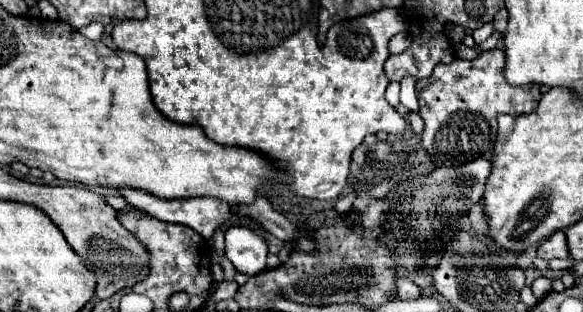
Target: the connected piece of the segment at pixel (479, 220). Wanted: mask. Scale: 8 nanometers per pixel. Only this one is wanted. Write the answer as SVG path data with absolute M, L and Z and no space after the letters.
M481 203L475 205L471 211L469 211L469 221L471 221L471 227L477 235L483 235L487 233L487 223L485 223L485 215L483 215L483 209L481 209Z

